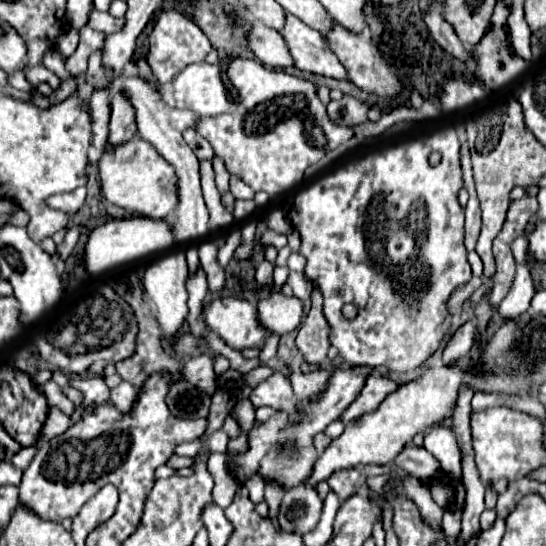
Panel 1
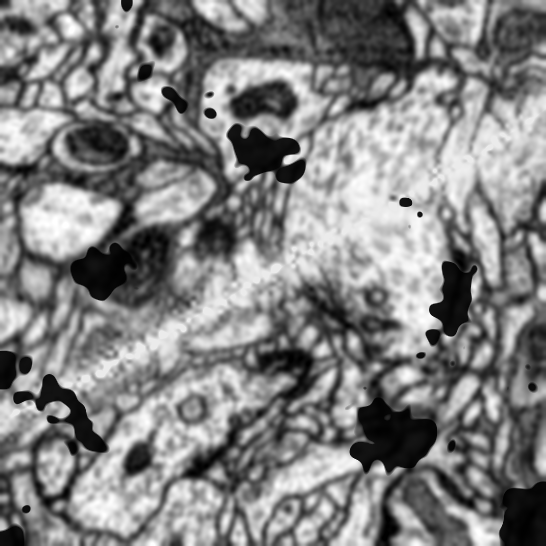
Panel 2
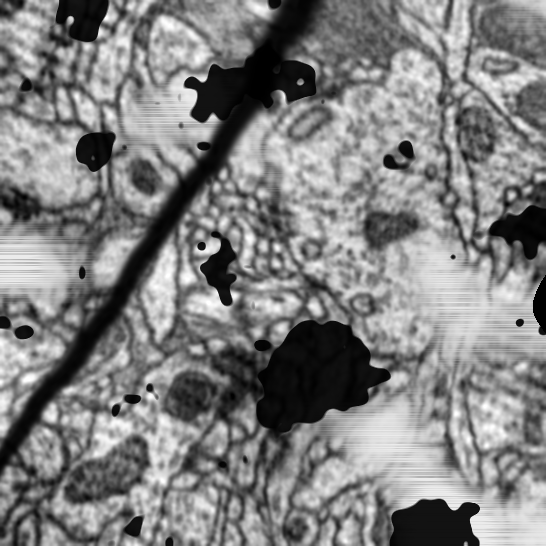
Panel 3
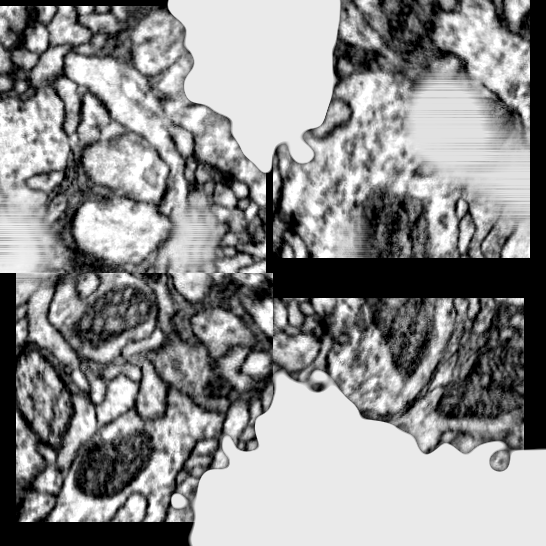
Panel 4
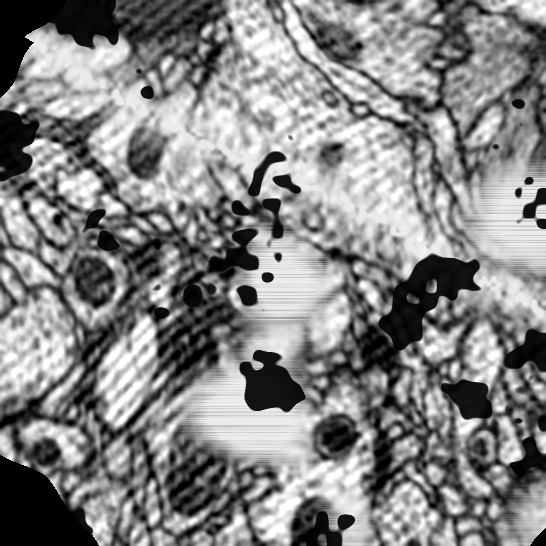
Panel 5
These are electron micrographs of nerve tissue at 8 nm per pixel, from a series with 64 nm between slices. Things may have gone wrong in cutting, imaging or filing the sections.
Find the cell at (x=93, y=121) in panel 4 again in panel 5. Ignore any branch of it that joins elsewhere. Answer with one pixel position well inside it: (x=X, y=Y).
(x=51, y=221)

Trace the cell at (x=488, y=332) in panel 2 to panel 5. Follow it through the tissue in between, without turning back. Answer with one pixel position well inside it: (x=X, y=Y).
(x=449, y=155)

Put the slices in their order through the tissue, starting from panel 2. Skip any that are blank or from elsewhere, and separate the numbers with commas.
2, 5, 3, 1, 4

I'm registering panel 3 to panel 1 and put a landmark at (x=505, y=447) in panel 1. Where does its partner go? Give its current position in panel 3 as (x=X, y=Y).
(x=501, y=428)

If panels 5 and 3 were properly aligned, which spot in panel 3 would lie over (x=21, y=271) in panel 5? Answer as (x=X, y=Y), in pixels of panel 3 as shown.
(x=78, y=110)

